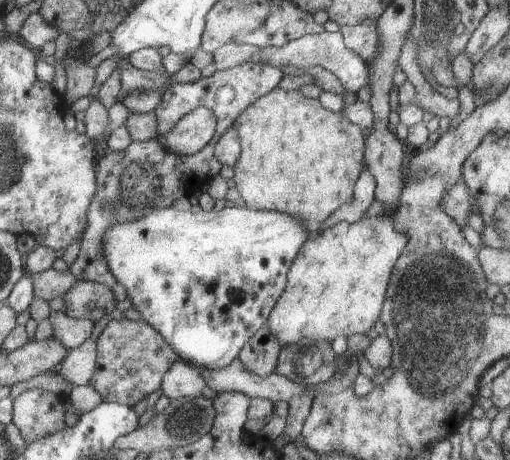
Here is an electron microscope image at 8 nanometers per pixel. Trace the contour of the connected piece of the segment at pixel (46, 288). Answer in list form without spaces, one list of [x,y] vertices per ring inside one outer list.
[[[52,267],[44,272],[30,274],[30,278],[34,283],[35,298],[45,301],[54,297],[62,297],[77,281],[69,270],[61,273]]]

